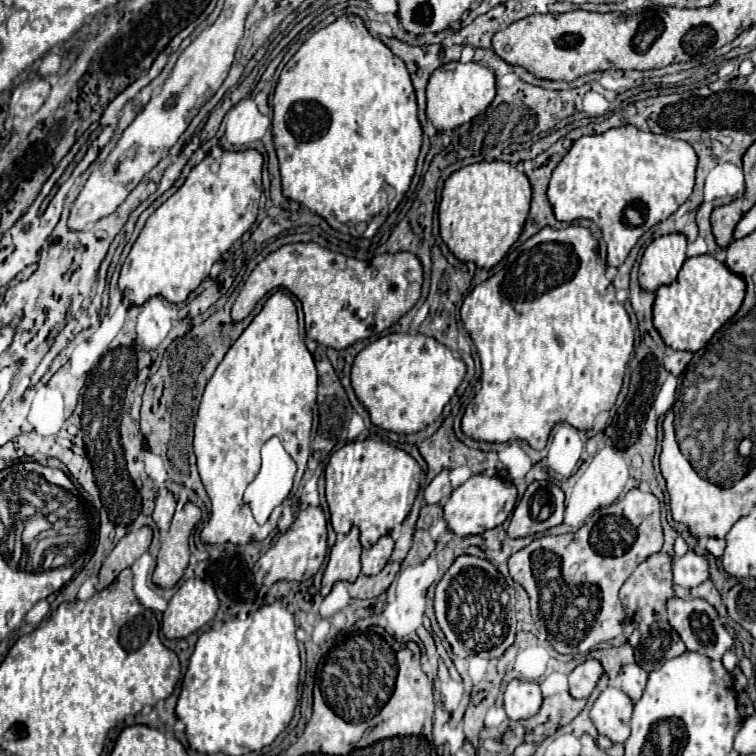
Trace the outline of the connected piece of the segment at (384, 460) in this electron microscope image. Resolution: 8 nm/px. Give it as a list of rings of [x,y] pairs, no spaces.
[[[381,439],[353,441],[341,447],[339,451],[335,451],[325,467],[325,499],[329,505],[329,521],[333,531],[345,535],[355,525],[361,531],[359,541],[363,549],[369,549],[381,535],[387,535],[395,525],[401,525],[403,519],[409,515],[419,489],[419,483],[413,479],[417,473],[419,473],[419,465],[411,455],[383,443]]]

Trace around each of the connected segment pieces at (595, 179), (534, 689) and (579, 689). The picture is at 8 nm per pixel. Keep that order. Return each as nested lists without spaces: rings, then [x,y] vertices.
[[[621,125],[601,135],[583,135],[577,141],[573,141],[567,155],[553,169],[547,197],[557,221],[561,223],[571,223],[575,219],[593,221],[603,231],[607,243],[607,265],[619,267],[645,231],[649,231],[659,221],[667,219],[671,213],[679,209],[679,205],[683,205],[689,199],[693,191],[695,169],[697,169],[697,155],[689,143],[671,139],[667,135],[641,131],[635,125]]]
[[[513,679],[505,689],[505,713],[509,719],[519,721],[535,715],[541,707],[541,691],[537,683]]]
[[[589,659],[581,665],[577,665],[571,673],[569,673],[569,691],[573,697],[589,697],[591,691],[595,689],[597,681],[603,675],[603,665],[599,665],[599,661]]]

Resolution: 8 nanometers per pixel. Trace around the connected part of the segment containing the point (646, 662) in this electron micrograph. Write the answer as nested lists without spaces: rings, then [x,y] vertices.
[[[657,621],[641,637],[635,649],[635,661],[649,673],[659,669],[665,661],[679,657],[683,651],[685,643],[677,635],[677,631],[667,621]]]

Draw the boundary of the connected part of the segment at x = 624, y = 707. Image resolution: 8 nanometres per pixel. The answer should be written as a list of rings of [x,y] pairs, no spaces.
[[[607,687],[591,707],[591,721],[597,731],[607,735],[613,743],[625,743],[629,737],[631,713],[633,701],[619,687]]]

